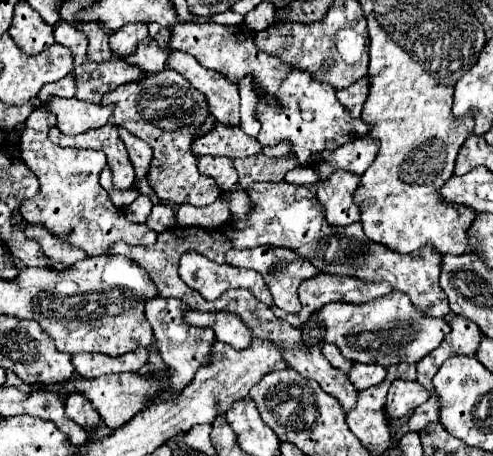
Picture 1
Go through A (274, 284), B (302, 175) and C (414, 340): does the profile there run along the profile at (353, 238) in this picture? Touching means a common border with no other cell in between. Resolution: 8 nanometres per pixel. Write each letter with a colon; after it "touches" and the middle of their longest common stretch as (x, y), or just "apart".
A: touches (284, 249)
B: touches (297, 184)
C: touches (418, 306)

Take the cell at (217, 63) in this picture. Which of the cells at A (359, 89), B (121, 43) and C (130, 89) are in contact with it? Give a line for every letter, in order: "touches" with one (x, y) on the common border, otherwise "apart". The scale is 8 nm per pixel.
A: touches (345, 107)
B: touches (135, 47)
C: touches (156, 72)

